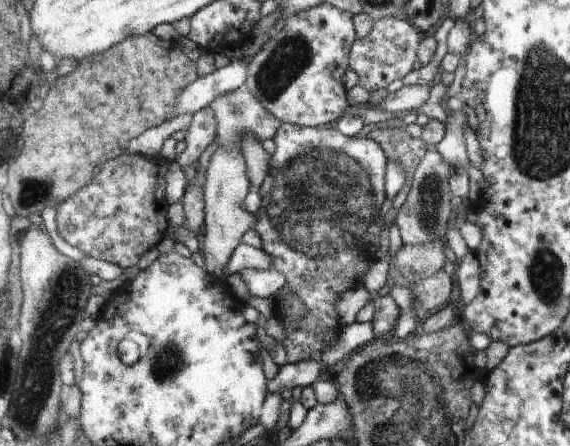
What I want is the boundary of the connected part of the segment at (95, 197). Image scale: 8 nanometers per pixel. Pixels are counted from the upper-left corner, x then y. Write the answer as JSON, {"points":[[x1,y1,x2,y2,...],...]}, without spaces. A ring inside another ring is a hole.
{"points":[[122,153,106,164,90,185,58,206,59,235,87,258,117,264,121,269,132,267,168,233,170,203,166,194,171,169,171,162,160,155,149,160,147,156]]}

